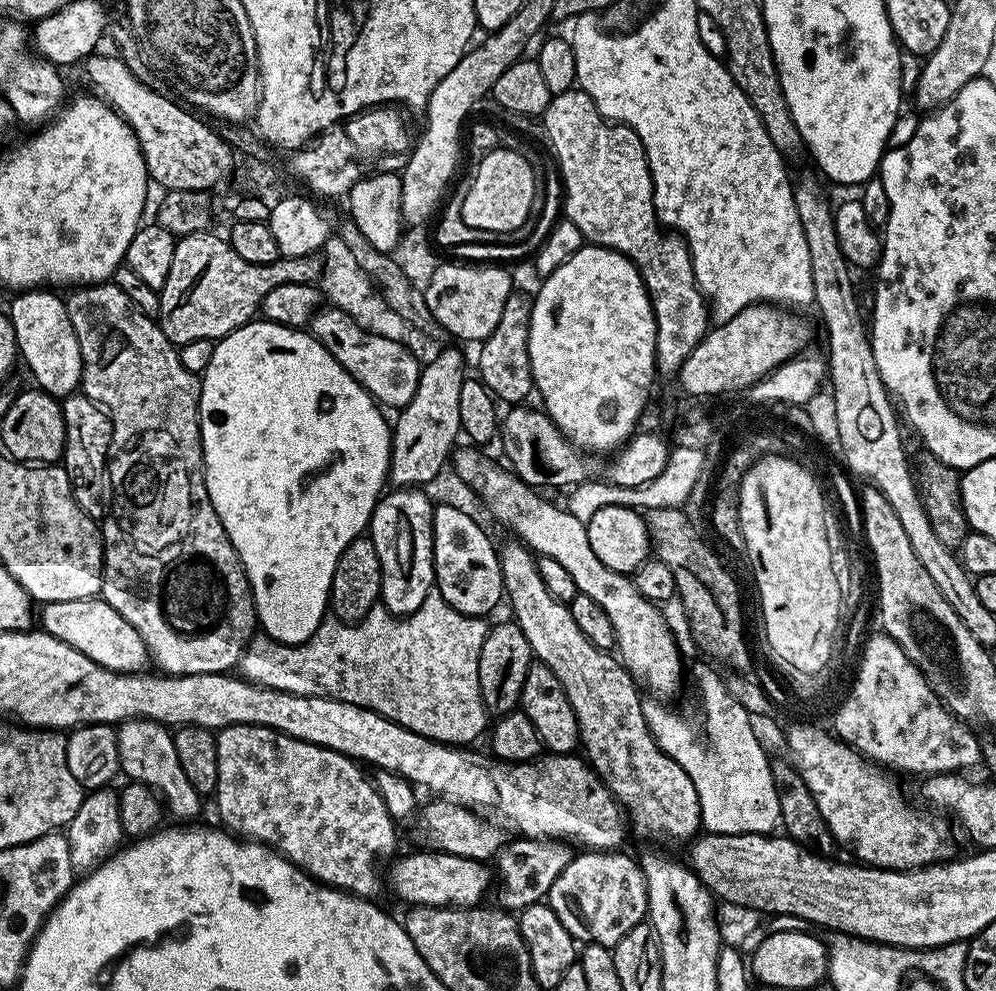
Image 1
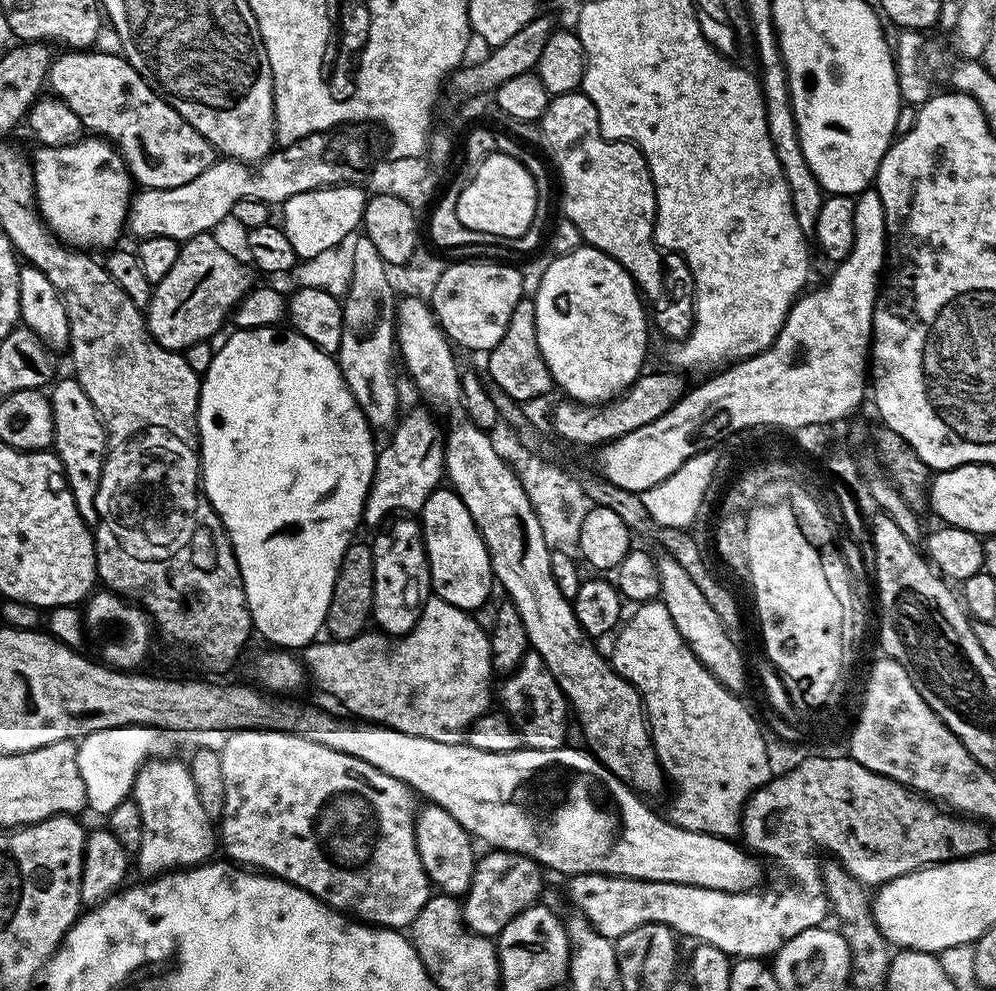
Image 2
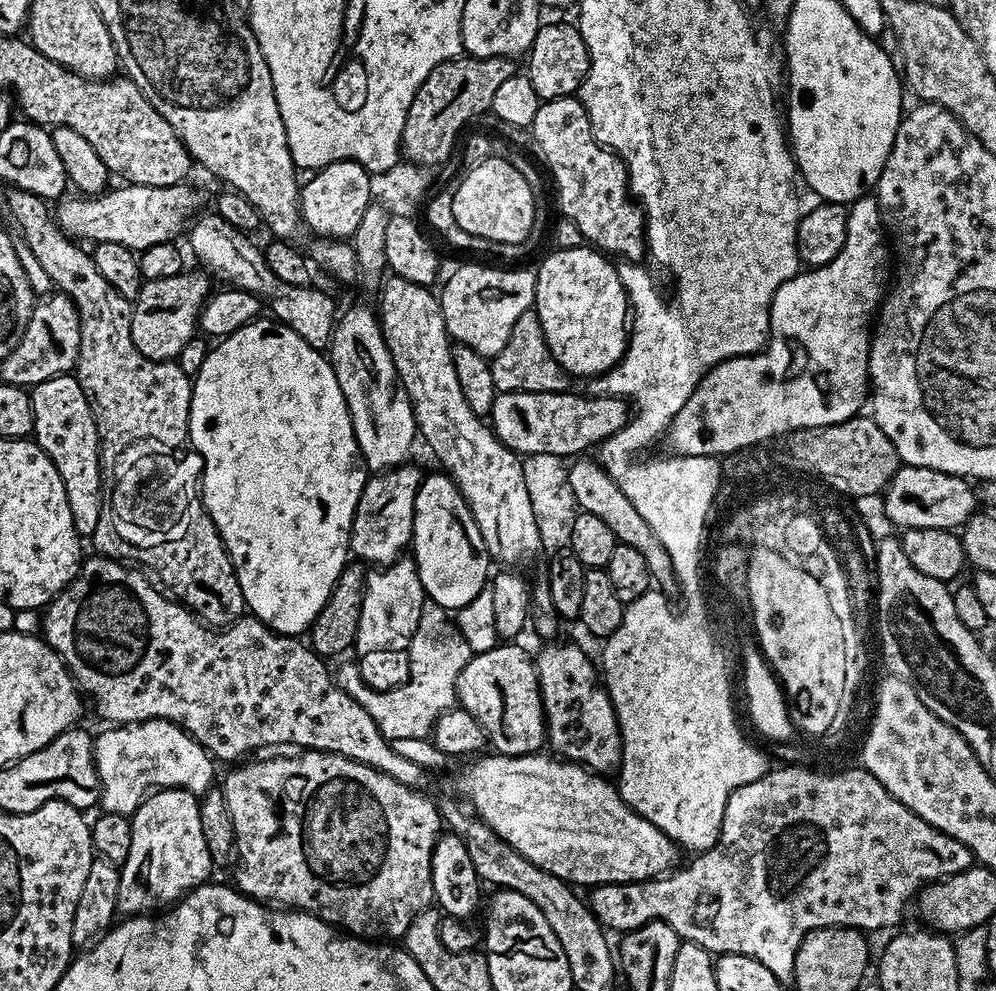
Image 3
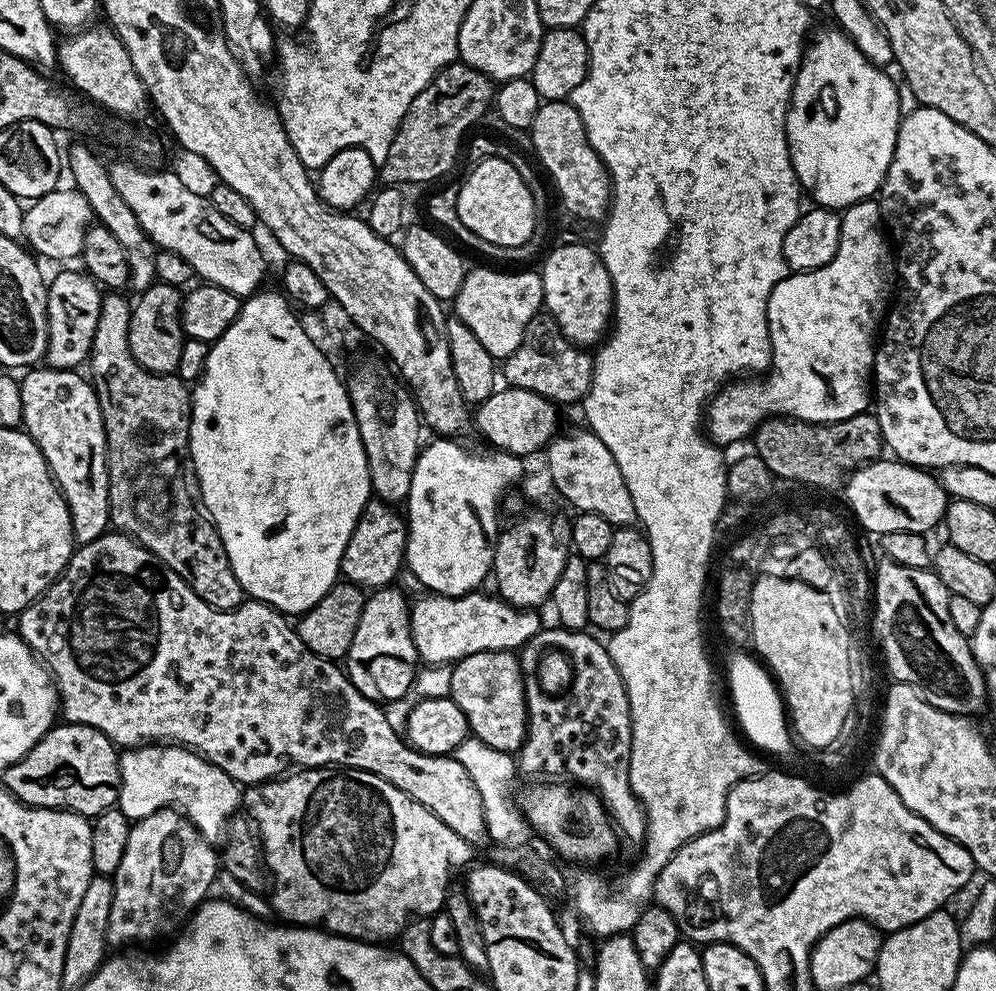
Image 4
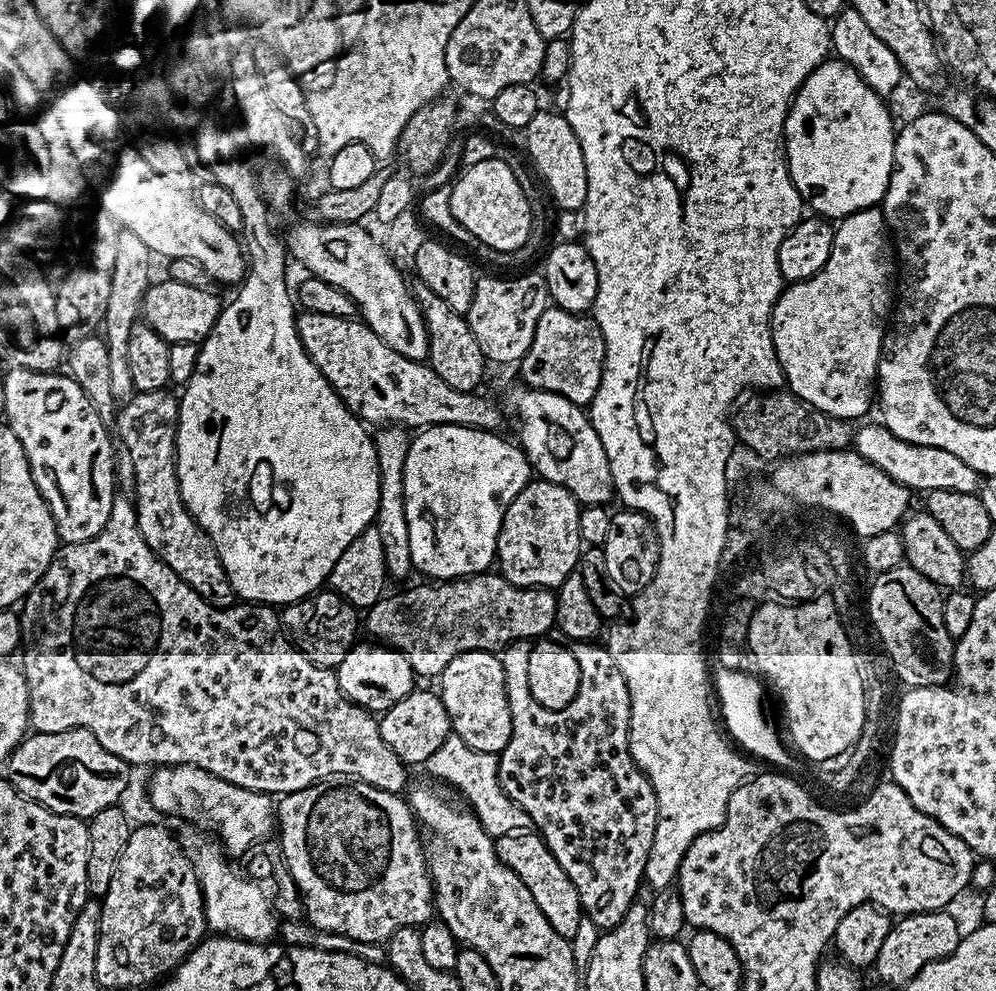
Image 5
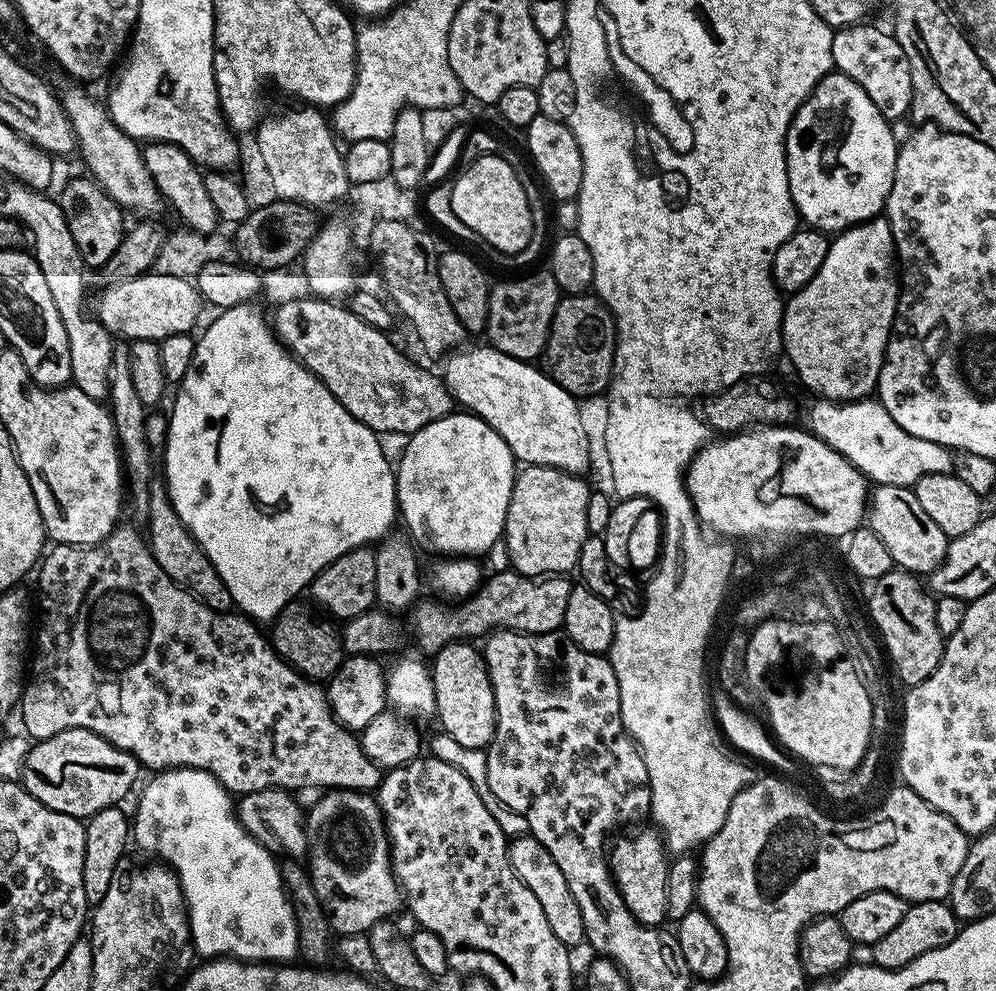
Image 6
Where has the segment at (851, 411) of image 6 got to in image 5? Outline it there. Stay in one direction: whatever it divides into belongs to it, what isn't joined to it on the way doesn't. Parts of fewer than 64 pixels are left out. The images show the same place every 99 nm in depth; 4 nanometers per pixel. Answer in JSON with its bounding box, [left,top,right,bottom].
[854,422,980,494]

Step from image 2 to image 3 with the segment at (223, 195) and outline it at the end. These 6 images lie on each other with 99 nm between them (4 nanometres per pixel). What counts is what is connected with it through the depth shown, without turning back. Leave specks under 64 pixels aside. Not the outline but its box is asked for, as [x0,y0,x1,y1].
[54,182,201,254]

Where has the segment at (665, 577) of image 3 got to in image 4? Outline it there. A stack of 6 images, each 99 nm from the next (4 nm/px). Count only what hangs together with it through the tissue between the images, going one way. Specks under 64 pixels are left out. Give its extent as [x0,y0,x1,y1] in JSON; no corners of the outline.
[546,431,638,528]

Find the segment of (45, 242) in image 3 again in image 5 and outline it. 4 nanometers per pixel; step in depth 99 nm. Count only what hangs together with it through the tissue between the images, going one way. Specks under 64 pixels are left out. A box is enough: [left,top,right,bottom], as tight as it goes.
[114,390,234,608]

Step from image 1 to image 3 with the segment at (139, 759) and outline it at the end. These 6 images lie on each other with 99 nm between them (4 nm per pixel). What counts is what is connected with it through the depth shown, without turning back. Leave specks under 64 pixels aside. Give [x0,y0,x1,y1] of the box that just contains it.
[116,788,214,917]

